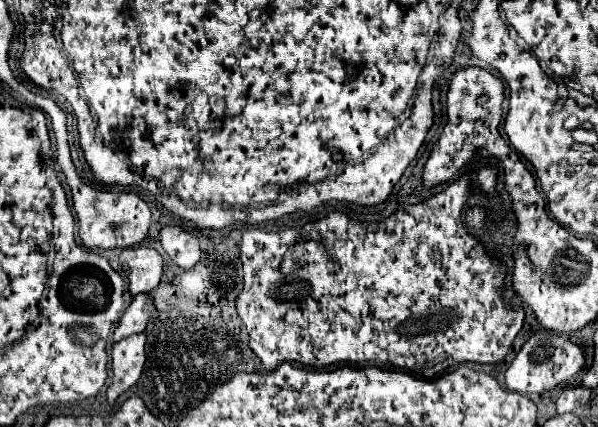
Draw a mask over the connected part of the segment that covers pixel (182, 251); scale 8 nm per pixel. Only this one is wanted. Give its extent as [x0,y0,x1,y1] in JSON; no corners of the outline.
[159,225,201,269]

